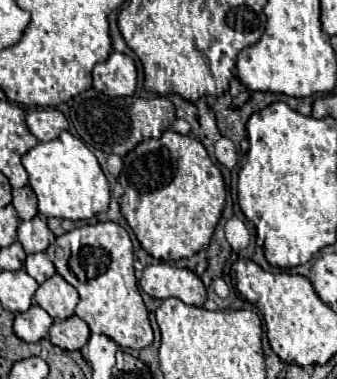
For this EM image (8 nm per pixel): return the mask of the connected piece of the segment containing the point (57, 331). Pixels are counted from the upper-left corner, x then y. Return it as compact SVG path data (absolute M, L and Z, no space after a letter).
M71 316L63 322L53 322L53 326L49 330L51 342L69 352L81 350L87 344L89 336L91 336L89 326L79 316Z

